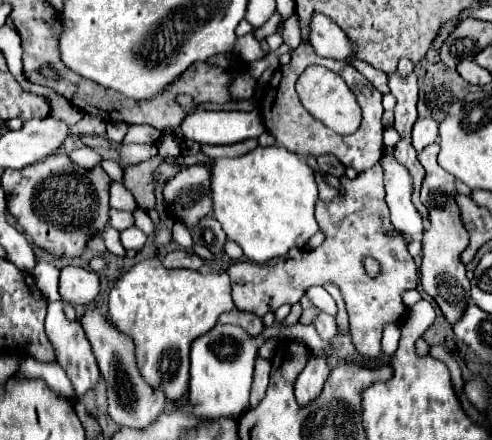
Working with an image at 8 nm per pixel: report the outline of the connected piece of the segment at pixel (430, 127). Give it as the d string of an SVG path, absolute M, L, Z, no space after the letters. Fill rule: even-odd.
M418 118L412 130L412 144L420 152L424 146L438 140L438 122L432 118Z

